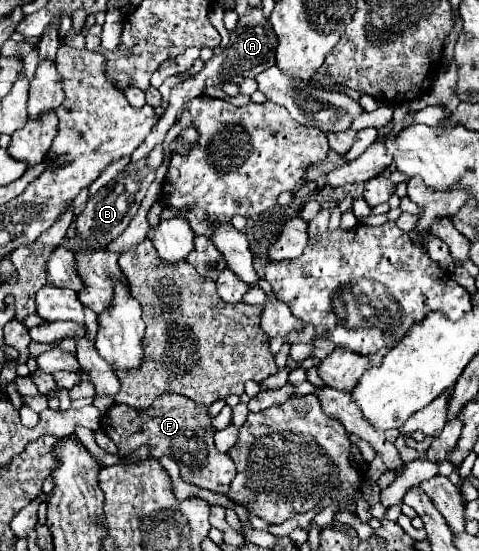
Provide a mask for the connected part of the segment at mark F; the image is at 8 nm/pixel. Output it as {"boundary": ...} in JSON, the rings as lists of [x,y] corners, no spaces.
{"boundary":[[[164,394],[156,398],[156,402],[148,410],[136,412],[134,418],[134,408],[126,404],[114,404],[102,416],[102,428],[118,446],[120,456],[128,456],[136,448],[148,446],[150,458],[170,456],[180,466],[180,478],[184,482],[196,484],[200,488],[202,484],[206,484],[208,490],[228,494],[230,482],[234,480],[236,474],[236,466],[228,454],[216,450],[214,446],[216,430],[212,426],[212,416],[208,414],[206,406],[200,406],[190,398],[178,394]]]}

